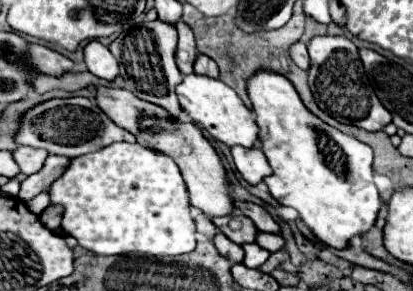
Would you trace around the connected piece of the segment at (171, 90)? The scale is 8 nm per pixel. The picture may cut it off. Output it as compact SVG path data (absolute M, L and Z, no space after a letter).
M161 19L155 21L143 21L141 25L135 25L135 29L129 29L113 39L109 45L111 53L123 67L125 89L129 89L139 99L151 101L155 105L161 105L171 113L171 117L179 117L179 101L175 95L175 85L181 83L183 75L175 65L175 49L177 49L177 29L173 23L163 23Z

